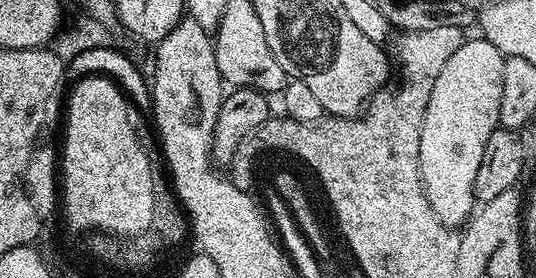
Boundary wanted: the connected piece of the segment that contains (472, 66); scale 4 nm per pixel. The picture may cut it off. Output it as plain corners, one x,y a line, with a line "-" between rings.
481,37
467,38
460,49
448,57
444,69
440,69
440,77
436,77
436,85
432,85
432,97
428,97
428,109
422,118
418,168
422,171
422,185
426,189
431,209
451,229
461,228
476,207
476,173
480,173
480,161
484,157
488,137
492,137
492,133
500,127
498,114
504,89
505,64
506,59
502,51
496,49
496,45

